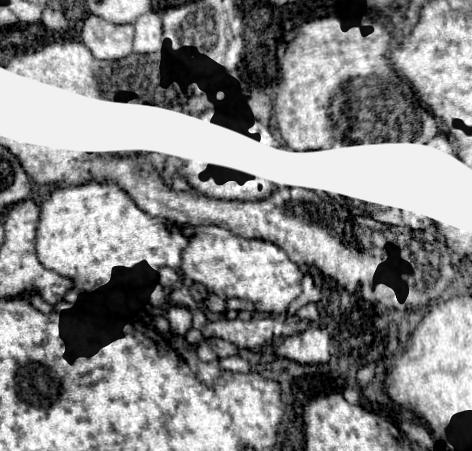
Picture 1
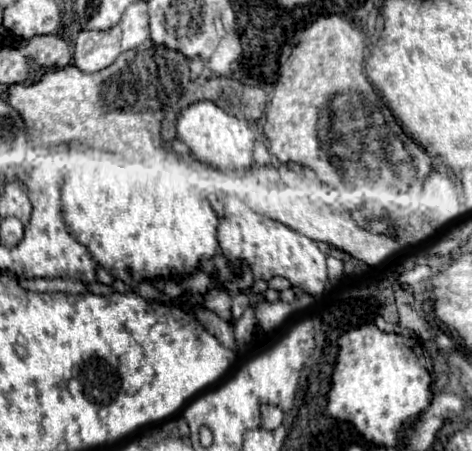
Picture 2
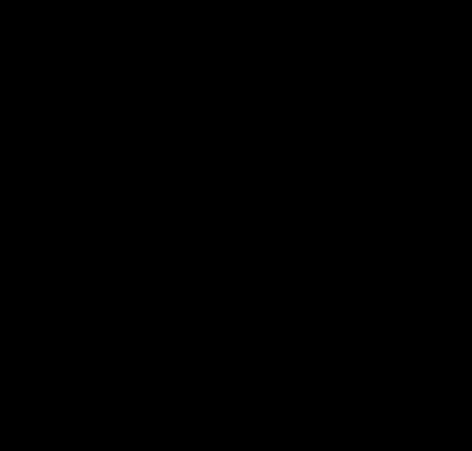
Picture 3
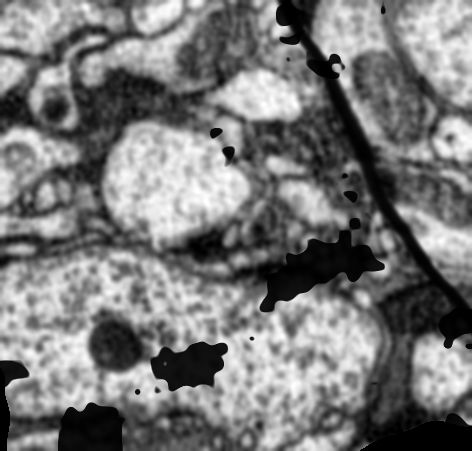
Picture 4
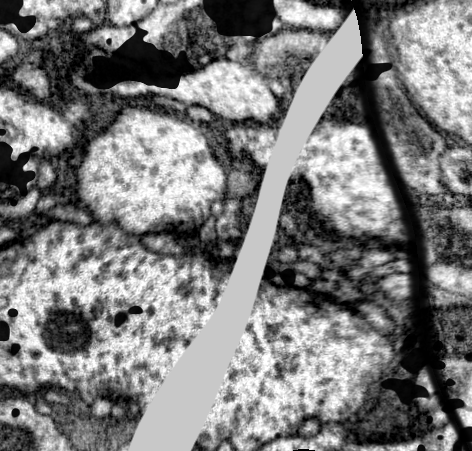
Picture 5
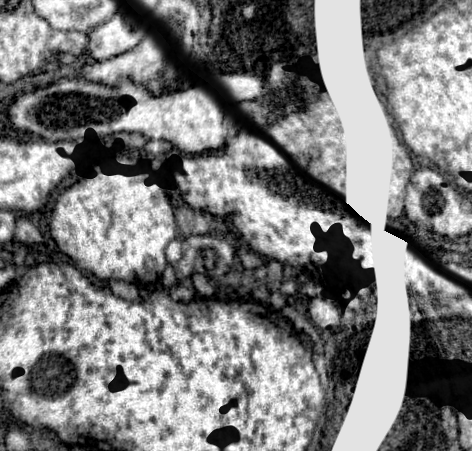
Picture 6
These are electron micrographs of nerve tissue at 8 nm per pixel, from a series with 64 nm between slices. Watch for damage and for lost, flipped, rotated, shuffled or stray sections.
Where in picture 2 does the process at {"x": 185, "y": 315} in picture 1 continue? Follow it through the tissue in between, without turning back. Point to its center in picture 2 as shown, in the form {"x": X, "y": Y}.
{"x": 218, "y": 300}

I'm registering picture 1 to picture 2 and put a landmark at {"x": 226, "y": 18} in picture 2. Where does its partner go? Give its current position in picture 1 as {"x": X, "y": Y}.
{"x": 234, "y": 25}

